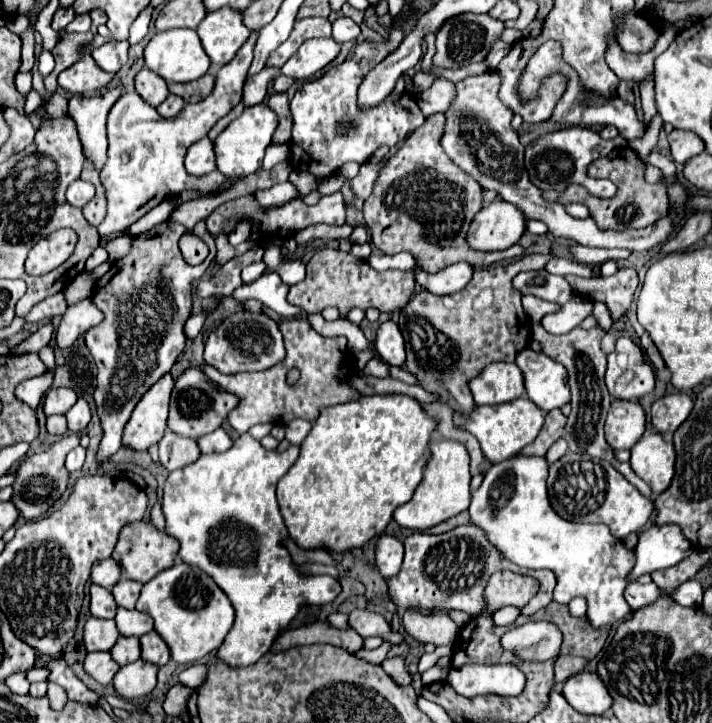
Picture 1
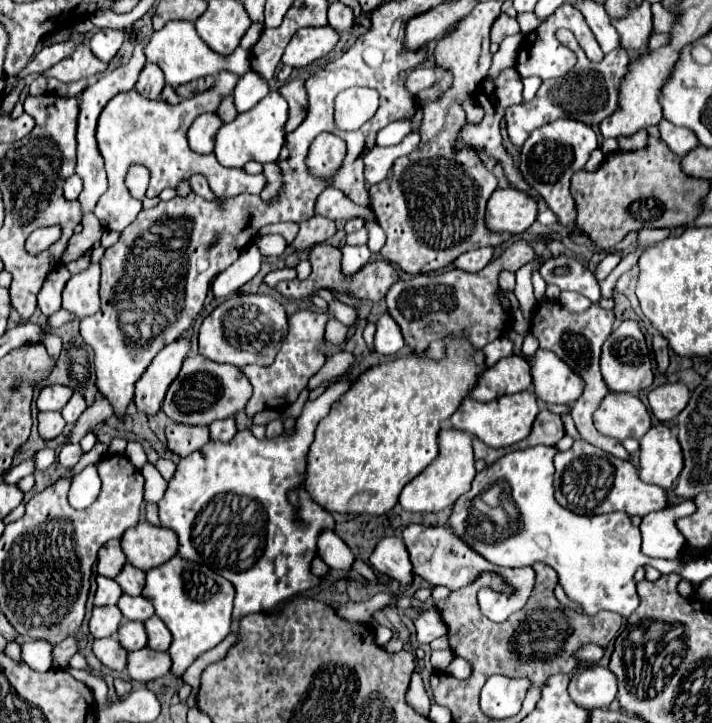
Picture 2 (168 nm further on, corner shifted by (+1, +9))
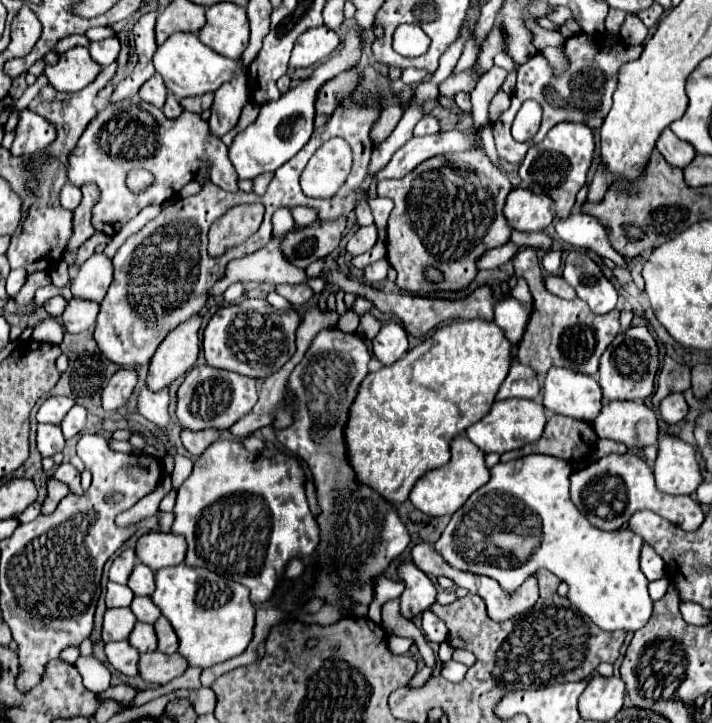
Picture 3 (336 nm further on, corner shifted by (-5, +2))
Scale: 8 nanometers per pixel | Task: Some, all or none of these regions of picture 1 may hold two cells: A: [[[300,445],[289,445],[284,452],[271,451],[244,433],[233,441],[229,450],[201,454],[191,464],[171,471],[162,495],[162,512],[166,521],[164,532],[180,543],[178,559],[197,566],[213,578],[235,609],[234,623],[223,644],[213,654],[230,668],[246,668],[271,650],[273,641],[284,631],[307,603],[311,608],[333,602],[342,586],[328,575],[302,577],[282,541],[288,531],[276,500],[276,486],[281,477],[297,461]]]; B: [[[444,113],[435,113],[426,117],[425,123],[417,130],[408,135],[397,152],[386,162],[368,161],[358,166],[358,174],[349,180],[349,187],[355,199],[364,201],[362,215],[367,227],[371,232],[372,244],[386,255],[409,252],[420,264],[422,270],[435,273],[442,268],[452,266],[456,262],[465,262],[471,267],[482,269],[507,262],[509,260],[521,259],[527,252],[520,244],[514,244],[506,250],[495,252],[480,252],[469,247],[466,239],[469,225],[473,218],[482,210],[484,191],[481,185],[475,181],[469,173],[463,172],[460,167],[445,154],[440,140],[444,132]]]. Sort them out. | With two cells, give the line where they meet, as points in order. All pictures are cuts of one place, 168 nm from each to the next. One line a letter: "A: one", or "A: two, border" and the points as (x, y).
A: one
B: two, border (384, 162), (374, 182), (365, 201)

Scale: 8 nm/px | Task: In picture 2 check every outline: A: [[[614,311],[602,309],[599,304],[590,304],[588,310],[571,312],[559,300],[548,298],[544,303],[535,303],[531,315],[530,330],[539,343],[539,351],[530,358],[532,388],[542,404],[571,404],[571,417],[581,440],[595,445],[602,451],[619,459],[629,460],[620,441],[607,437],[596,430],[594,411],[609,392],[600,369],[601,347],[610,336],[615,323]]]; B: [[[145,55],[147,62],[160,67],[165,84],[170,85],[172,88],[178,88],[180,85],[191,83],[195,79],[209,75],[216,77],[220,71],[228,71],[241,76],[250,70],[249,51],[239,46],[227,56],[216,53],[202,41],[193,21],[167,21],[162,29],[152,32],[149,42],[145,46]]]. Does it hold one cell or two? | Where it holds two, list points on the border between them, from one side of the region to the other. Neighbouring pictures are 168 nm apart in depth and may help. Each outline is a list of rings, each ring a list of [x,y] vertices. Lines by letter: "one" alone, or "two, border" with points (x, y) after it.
A: two, border (539, 349), (551, 350), (583, 380), (584, 388), (571, 404)
B: one

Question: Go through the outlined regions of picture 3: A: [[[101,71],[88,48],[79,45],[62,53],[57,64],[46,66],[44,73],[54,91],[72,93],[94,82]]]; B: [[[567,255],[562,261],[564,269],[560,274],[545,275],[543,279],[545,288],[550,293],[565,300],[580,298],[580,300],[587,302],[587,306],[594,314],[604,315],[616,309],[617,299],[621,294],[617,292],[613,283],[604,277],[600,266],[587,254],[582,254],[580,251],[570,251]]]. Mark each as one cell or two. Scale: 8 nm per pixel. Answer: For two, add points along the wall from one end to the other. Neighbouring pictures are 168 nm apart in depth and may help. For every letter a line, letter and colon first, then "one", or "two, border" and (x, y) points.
A: one
B: two, border (561, 274), (561, 277), (574, 290), (577, 297)

